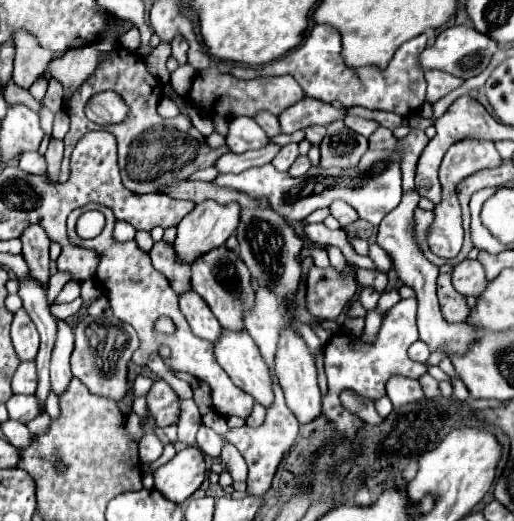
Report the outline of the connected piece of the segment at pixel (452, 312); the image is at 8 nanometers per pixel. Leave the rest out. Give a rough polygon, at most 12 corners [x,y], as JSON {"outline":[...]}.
{"outline":[[439,274],[437,294],[445,320],[465,322],[469,306],[451,284]]}

